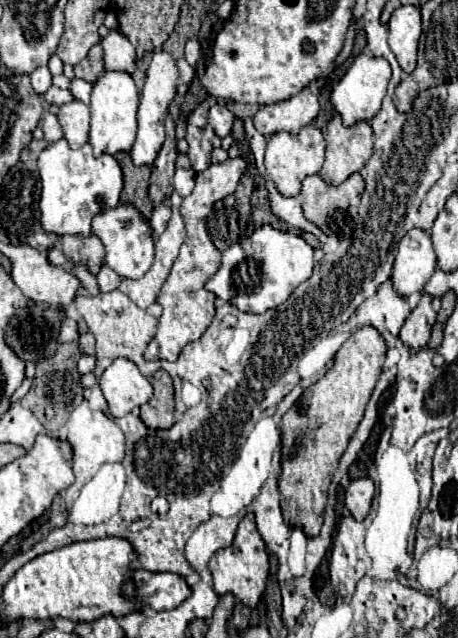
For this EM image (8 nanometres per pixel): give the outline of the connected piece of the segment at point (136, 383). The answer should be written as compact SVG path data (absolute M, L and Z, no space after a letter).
M115 358L101 374L99 386L109 404L111 416L125 416L153 396L151 382L127 358Z

